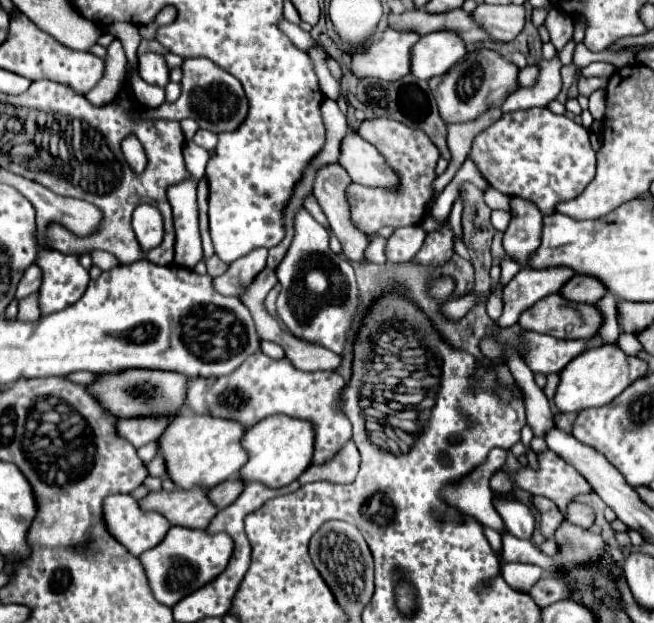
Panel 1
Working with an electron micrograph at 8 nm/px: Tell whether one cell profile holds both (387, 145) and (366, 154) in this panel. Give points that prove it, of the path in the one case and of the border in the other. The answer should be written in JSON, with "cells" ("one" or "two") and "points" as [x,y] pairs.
{"cells":"two","points":[[397,184],[396,172],[392,171],[391,167],[388,167],[386,160],[380,155],[376,147],[358,135],[356,128]]}

